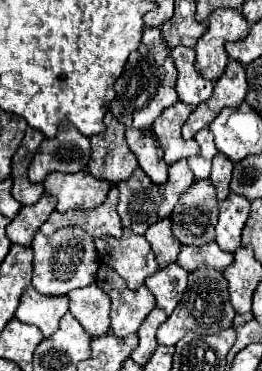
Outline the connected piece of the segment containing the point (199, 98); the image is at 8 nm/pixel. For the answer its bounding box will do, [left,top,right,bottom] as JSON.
[172,48,212,106]

